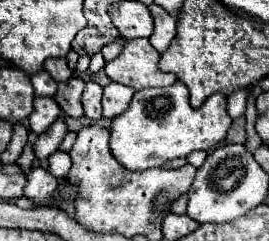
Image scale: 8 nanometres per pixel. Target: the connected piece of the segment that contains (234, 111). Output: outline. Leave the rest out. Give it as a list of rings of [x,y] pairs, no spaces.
[[[239,88],[237,92],[233,92],[227,98],[227,112],[231,118],[239,118],[245,114],[245,106],[247,106],[247,98],[249,98],[249,88]]]

